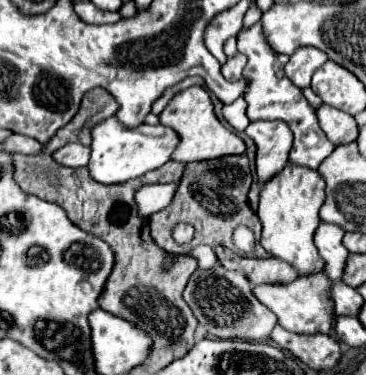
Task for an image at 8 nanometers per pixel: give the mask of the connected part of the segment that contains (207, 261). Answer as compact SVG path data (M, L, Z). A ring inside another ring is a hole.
M198 245L198 247L194 247L192 251L188 251L184 255L194 257L198 261L198 265L204 267L204 269L210 269L210 267L216 265L216 255L214 255L214 251L208 245Z

